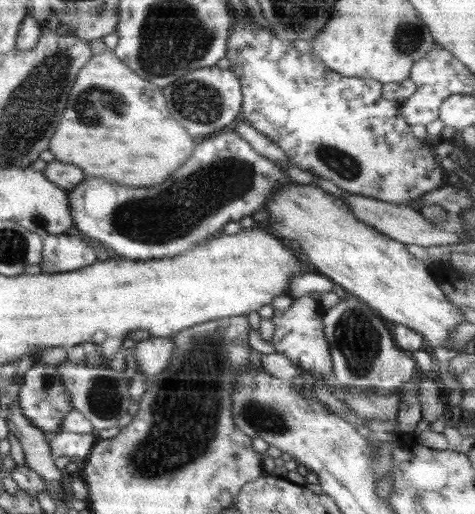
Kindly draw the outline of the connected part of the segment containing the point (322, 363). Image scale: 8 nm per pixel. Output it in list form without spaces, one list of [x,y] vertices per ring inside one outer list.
[[[309,295],[294,299],[288,310],[276,310],[272,316],[274,322],[274,334],[270,345],[276,353],[286,355],[291,360],[300,365],[304,370],[318,377],[333,376],[333,366],[328,342],[323,334],[322,316],[325,309],[320,302],[312,299]]]

